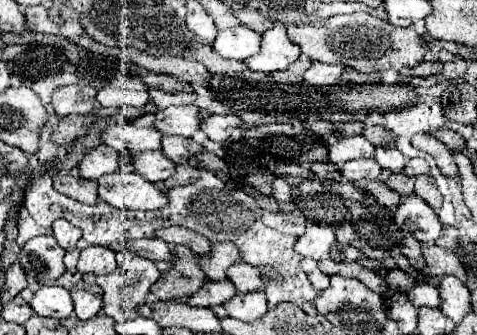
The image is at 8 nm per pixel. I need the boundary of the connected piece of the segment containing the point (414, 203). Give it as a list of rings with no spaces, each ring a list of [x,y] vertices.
[[[416,194],[400,198],[400,204],[394,210],[394,222],[402,232],[410,232],[420,242],[432,244],[442,232],[436,212]]]

